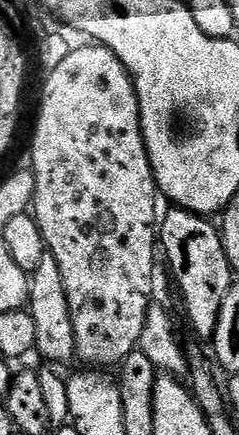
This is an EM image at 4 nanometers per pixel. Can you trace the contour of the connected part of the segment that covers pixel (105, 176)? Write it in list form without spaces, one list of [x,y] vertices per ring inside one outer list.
[[[71,48],[67,58],[55,70],[45,74],[46,86],[42,89],[42,106],[38,109],[38,122],[34,125],[34,138],[30,141],[28,165],[34,175],[32,215],[44,235],[48,252],[54,256],[57,265],[60,266],[60,275],[64,275],[64,291],[68,295],[77,360],[79,362],[82,360],[81,364],[86,367],[110,367],[106,365],[118,367],[129,353],[138,349],[138,340],[144,331],[144,319],[152,304],[150,292],[154,289],[154,249],[156,253],[156,222],[160,217],[160,209],[158,213],[160,194],[158,185],[154,182],[152,163],[148,159],[148,151],[140,127],[140,107],[132,79],[124,63],[120,63],[120,59],[111,49],[93,48]]]

